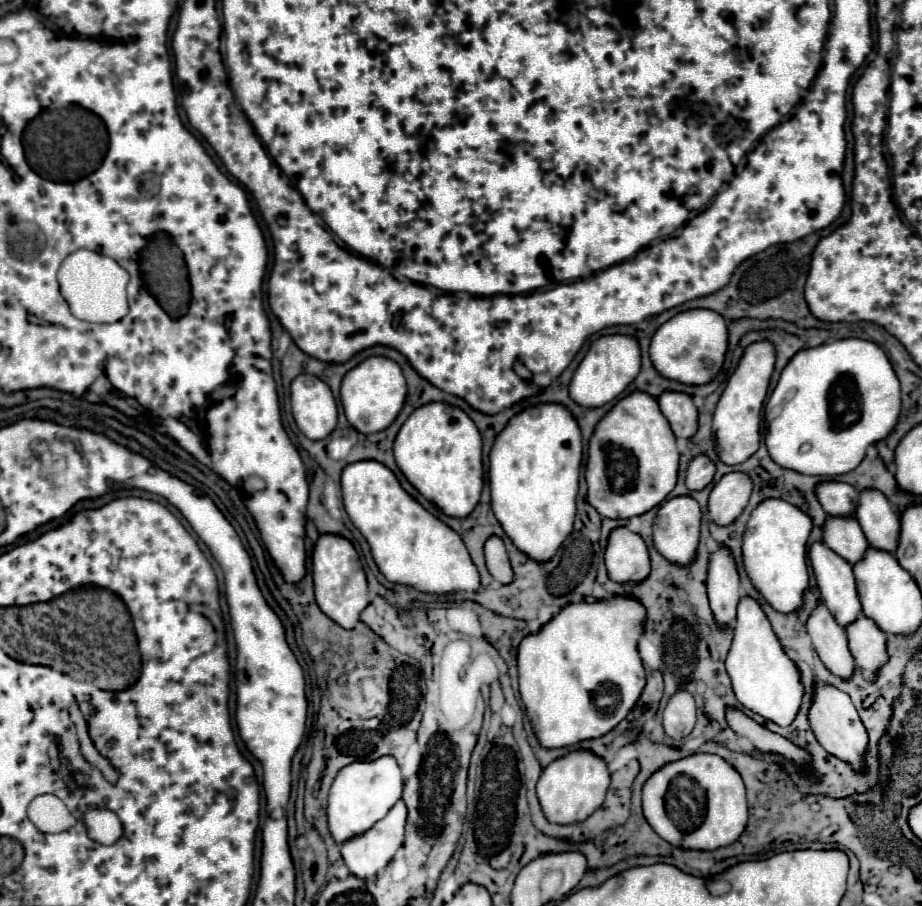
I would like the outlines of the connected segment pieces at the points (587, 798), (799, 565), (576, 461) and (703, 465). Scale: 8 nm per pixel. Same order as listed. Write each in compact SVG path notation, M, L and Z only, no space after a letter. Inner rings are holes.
M575 751L567 757L557 759L555 763L547 765L537 781L537 797L543 809L543 815L549 823L569 825L581 823L591 817L605 801L609 789L609 771L607 763L595 757L591 751Z
M765 499L747 521L743 535L743 567L755 589L779 613L793 613L803 605L809 587L807 539L811 531L811 517L783 499Z
M545 403L527 407L515 415L509 425L497 435L495 445L489 453L489 485L491 485L491 505L495 517L499 519L503 531L513 541L513 545L537 563L551 561L559 551L563 541L573 531L573 521L577 513L575 497L579 489L579 471L583 459L581 431L573 415L557 403Z
M699 455L691 461L687 469L685 485L689 487L689 491L701 491L713 481L713 475L715 475L715 465L705 455Z

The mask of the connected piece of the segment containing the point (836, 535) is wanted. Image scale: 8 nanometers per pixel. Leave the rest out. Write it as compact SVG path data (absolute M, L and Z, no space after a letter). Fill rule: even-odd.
M831 517L831 523L827 523L827 531L823 531L823 543L851 565L859 563L869 549L869 543L857 519Z

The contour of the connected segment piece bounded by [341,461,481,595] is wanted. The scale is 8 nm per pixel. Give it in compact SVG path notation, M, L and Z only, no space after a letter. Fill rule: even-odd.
M357 461L347 465L341 475L341 489L349 519L367 539L371 555L387 581L431 595L477 591L481 587L479 571L471 563L467 547L459 543L459 535L409 497L383 463Z

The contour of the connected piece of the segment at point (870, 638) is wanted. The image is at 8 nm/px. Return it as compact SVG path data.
M859 617L847 627L851 655L867 681L875 681L879 669L889 661L887 635L867 617Z

